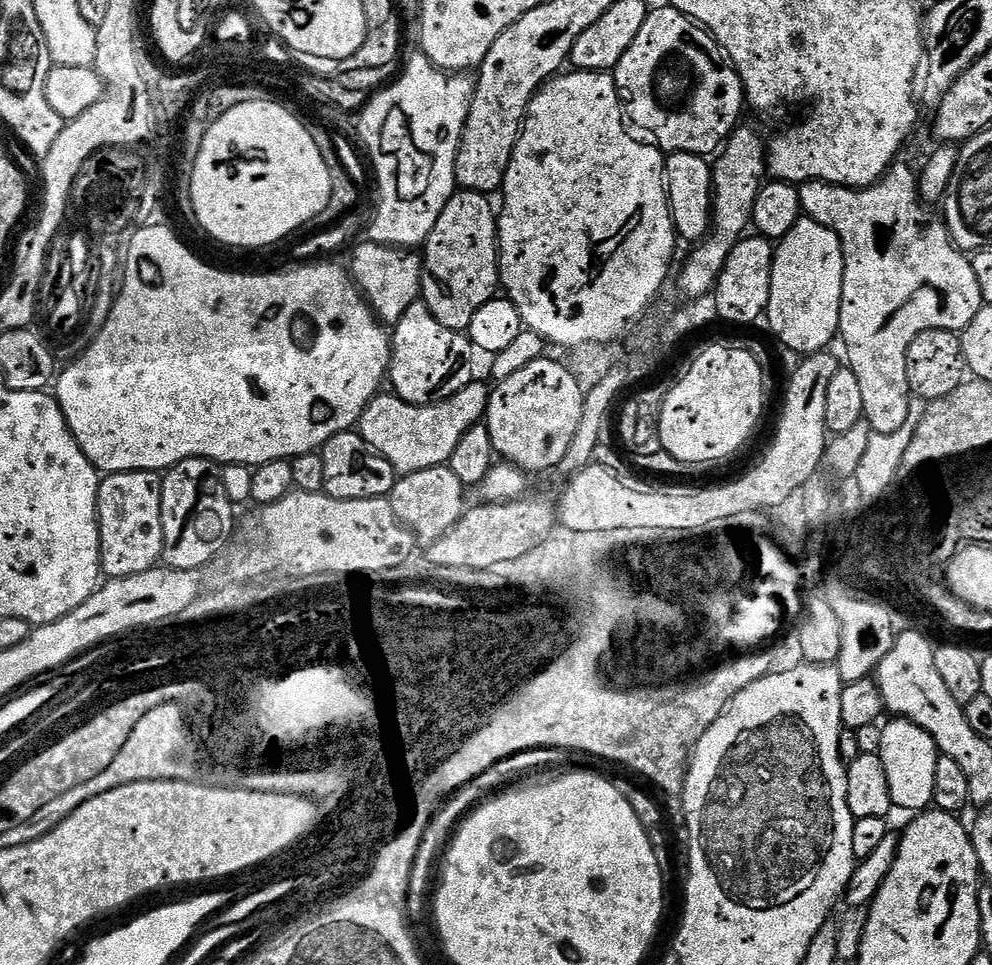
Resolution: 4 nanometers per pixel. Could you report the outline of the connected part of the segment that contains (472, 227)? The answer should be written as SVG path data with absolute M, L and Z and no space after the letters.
M453 192L438 214L434 230L430 230L422 245L423 303L442 326L455 332L467 333L474 314L493 300L501 287L500 249L496 235L498 212L488 200L491 199L482 192Z

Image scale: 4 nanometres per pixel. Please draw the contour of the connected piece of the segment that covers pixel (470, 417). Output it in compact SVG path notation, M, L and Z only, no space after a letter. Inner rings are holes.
M473 382L458 394L437 404L407 404L395 394L378 394L366 406L358 425L360 437L382 454L398 474L430 470L439 464L447 465L454 446L470 426L481 423L488 410L489 385Z

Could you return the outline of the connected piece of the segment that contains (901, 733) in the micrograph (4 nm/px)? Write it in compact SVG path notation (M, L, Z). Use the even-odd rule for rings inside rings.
M903 718L889 719L889 724L882 727L882 746L879 750L880 761L886 770L886 782L890 782L890 798L897 809L905 808L908 814L919 814L932 804L934 798L934 769L938 766L938 758L942 755L936 747L934 738L922 726Z

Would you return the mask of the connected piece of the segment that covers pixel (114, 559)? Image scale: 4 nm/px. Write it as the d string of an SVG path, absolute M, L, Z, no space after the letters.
M114 472L101 479L96 515L100 518L100 567L105 577L142 574L161 563L164 554L161 483L159 472Z

